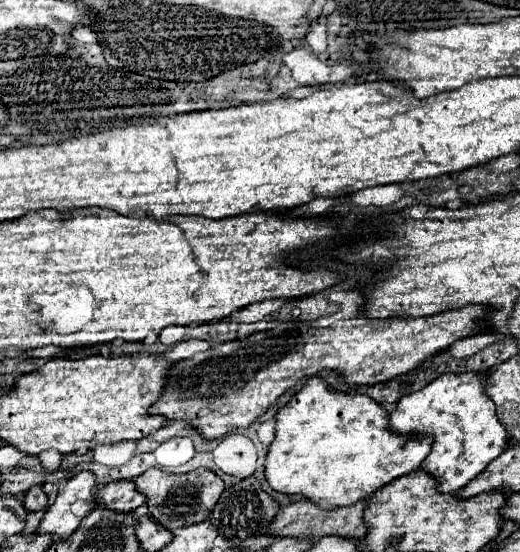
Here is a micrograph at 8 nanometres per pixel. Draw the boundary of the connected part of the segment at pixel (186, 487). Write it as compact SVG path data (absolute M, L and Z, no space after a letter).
M204 467L194 469L190 473L180 473L180 475L164 473L160 469L148 469L140 477L136 477L134 483L136 483L136 489L148 497L146 505L150 507L150 515L170 531L182 525L204 521L224 491L224 481L214 471Z

